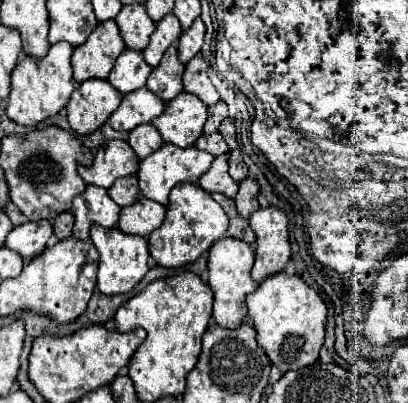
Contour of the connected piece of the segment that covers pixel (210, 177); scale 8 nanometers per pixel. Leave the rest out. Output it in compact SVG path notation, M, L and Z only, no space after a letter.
M219 157L213 161L211 169L199 179L199 187L205 189L207 193L223 193L227 197L235 197L237 193L237 183L229 177L227 173L227 159L229 157Z

